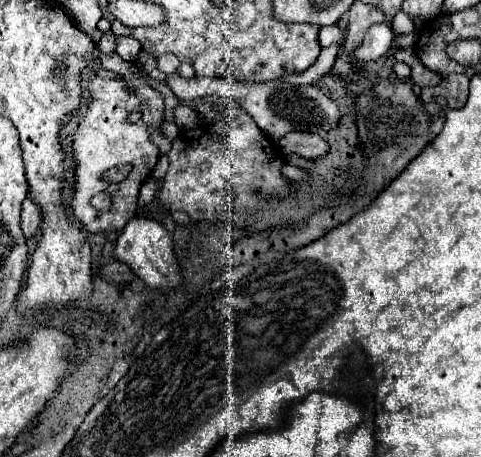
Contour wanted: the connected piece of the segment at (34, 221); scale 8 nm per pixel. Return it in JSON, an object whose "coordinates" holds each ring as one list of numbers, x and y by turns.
{"coordinates":[[27,197,27,201,23,203,23,213,21,213,21,217,23,217,23,223,21,223,21,227,23,227,23,235,25,235,27,239,31,239,31,237,37,233,39,223,41,223,37,205,33,205,31,197]]}

